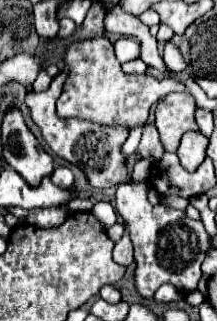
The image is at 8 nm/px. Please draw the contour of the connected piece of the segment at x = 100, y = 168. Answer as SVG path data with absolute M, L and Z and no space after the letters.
M63 69L51 81L47 91L27 93L27 99L25 99L25 103L27 103L29 111L31 111L31 119L41 129L41 135L43 135L45 143L61 159L77 165L87 175L87 179L89 179L89 183L93 187L113 187L117 183L131 181L131 177L127 175L127 169L125 169L125 157L119 151L121 143L129 135L127 129L123 129L123 127L103 127L99 123L91 123L91 121L83 121L83 119L59 119L55 103L57 103L59 95L61 95L61 87L63 87L65 77L67 77L67 71Z

